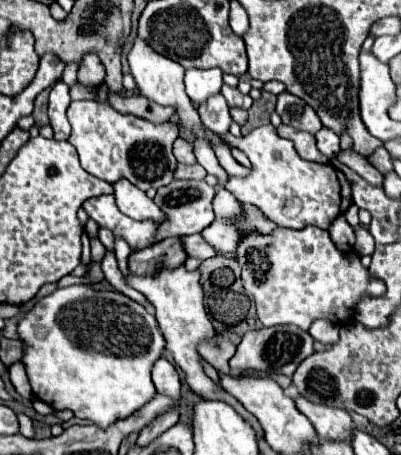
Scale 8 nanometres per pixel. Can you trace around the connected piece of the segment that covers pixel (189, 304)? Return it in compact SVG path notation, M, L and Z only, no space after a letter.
M177 267L173 271L159 271L157 275L153 277L137 277L137 275L127 275L125 281L141 291L151 303L153 307L157 309L155 317L157 317L157 323L161 327L161 333L167 341L167 349L171 351L173 355L173 361L175 365L185 373L185 381L187 385L201 397L209 400L221 400L231 405L239 415L241 415L244 420L252 425L252 428L257 434L257 429L263 433L264 432L258 423L257 419L250 414L242 404L237 401L232 395L228 394L224 389L217 383L213 383L205 371L203 371L203 359L197 351L199 343L207 341L207 339L213 339L217 337L217 331L213 329L209 317L207 317L207 311L205 311L205 305L203 305L203 289L199 285L199 271L187 271L185 267Z

